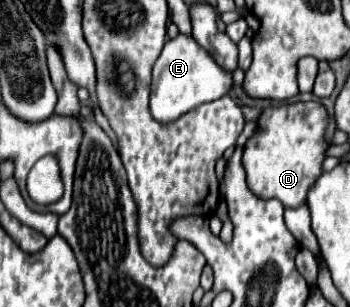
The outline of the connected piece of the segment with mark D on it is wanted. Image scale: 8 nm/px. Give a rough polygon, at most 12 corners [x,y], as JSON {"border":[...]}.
{"border":[[269,106],[243,150],[249,188],[307,202],[329,148],[327,108]]}

